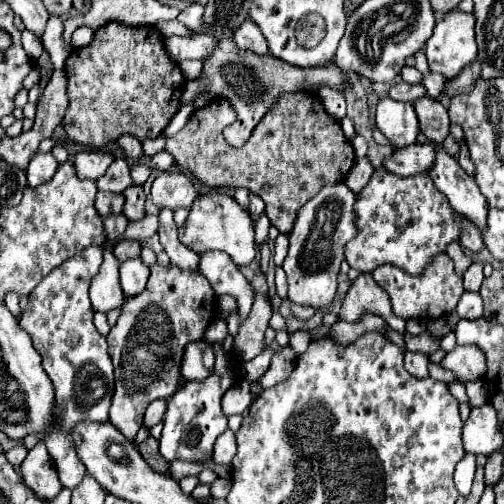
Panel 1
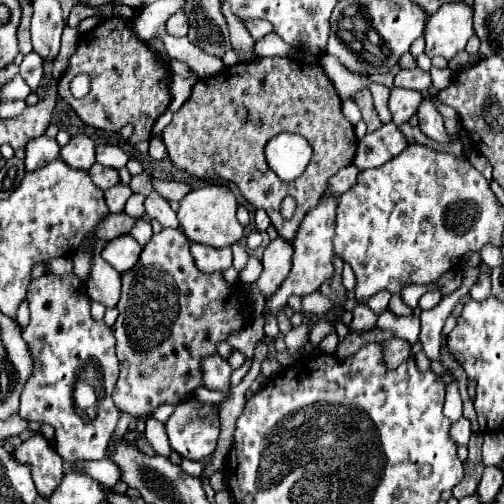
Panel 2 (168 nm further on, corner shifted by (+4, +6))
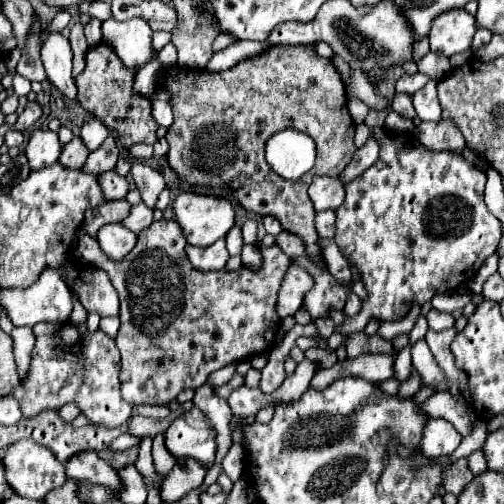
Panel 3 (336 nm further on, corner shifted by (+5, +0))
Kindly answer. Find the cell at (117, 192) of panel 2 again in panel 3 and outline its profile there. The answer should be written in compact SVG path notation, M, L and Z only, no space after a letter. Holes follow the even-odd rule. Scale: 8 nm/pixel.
M114 169L98 175L98 183L100 183L100 189L106 199L122 199L130 191L128 181L124 177L120 177Z

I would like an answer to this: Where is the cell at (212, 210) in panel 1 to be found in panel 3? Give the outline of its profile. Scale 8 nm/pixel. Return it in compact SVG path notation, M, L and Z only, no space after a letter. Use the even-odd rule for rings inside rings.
M180 193L172 201L178 225L190 245L208 247L234 227L234 209L222 197Z

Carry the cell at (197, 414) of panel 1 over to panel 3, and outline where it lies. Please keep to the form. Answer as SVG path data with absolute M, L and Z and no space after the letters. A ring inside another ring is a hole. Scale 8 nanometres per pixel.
M198 409L186 411L172 421L164 433L166 449L172 457L192 457L198 463L212 467L216 457L216 431L210 427L206 415Z

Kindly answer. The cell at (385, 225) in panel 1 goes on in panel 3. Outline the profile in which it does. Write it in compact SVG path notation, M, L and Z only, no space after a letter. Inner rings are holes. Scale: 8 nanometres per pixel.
M378 125L376 127L370 127L370 135L380 143L378 161L360 179L354 179L354 183L348 183L346 185L346 201L336 211L338 217L336 217L334 239L338 243L338 247L340 247L340 251L342 251L342 255L360 269L362 283L364 283L364 287L368 291L368 299L362 301L362 311L358 315L349 317L346 324L336 326L335 332L344 335L362 331L369 319L398 321L404 315L408 315L408 311L412 309L412 305L422 305L422 303L430 301L434 295L438 295L438 293L456 291L456 287L460 287L462 283L468 283L478 273L478 269L482 267L482 263L496 251L496 247L500 243L500 237L502 237L502 225L500 225L500 221L496 217L492 217L492 215L488 217L488 209L486 209L486 203L484 203L484 193L482 191L484 191L484 185L486 185L486 175L482 171L478 171L472 163L468 163L462 155L450 153L450 151L430 151L412 133L394 133L394 131L388 131L386 127L378 127Z

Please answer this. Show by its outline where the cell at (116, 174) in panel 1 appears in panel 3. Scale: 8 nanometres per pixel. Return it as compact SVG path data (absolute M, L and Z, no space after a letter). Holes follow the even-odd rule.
M92 117L90 121L80 125L80 139L84 139L84 145L94 151L100 147L102 139L106 139L106 125L98 123L96 117Z

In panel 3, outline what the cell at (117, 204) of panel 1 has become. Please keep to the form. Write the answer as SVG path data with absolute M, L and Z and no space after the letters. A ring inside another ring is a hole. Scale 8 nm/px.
M108 133L106 141L88 155L82 171L94 173L94 175L100 175L102 171L110 171L110 169L114 169L118 155L120 155L120 149L116 145L116 139L112 133Z

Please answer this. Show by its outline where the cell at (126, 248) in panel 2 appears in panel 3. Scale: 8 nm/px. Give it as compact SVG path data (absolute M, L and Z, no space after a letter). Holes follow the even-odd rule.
M110 223L110 225L104 225L100 231L98 231L98 243L102 247L102 251L118 261L118 259L124 259L124 255L130 253L130 249L134 247L136 243L136 235L126 229L122 223Z

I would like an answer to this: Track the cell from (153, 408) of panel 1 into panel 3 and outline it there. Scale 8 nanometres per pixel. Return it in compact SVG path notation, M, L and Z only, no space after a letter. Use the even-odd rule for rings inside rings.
M145 437L141 439L139 444L139 456L135 462L135 466L144 477L152 480L160 488L162 487L162 481L164 481L164 479L162 479L162 477L156 473L156 469L154 469L151 450L152 437Z

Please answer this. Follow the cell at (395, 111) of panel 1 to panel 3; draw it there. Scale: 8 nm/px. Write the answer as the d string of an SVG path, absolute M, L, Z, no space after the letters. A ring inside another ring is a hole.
M396 93L394 99L392 99L392 111L400 113L402 117L414 119L416 111L414 111L414 105L412 105L412 97L410 95L404 95L404 93Z

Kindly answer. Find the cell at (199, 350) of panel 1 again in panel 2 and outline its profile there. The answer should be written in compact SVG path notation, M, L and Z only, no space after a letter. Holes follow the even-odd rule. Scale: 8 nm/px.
M219 355L203 357L201 359L201 375L203 375L203 385L207 389L219 389L219 391L229 389L231 367L223 357L219 357Z

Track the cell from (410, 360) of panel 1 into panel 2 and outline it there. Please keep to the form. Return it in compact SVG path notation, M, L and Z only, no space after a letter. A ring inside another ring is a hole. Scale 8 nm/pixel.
M391 339L385 341L383 345L387 345L387 363L389 365L401 365L403 361L407 361L411 357L411 343L405 339Z

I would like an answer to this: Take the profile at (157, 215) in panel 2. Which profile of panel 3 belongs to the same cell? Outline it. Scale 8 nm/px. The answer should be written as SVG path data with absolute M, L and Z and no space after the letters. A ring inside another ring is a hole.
M134 163L130 173L134 177L134 183L136 183L138 191L142 193L142 201L148 207L154 207L154 203L158 199L158 193L166 187L164 177L158 171L154 171L152 167L144 165L144 163Z

